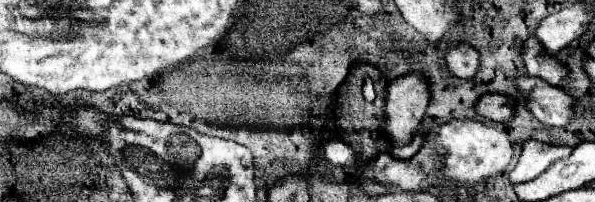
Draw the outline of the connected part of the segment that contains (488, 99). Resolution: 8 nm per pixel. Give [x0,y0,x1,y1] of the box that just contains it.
[474,94,514,122]

